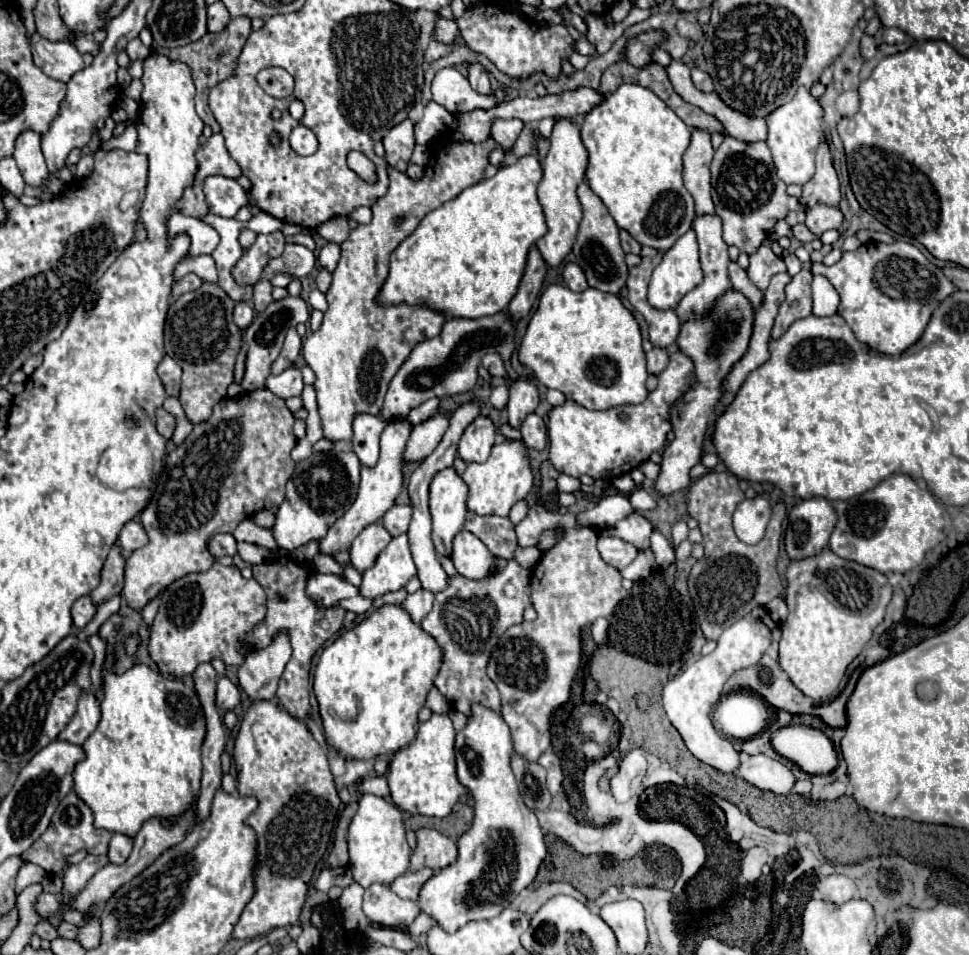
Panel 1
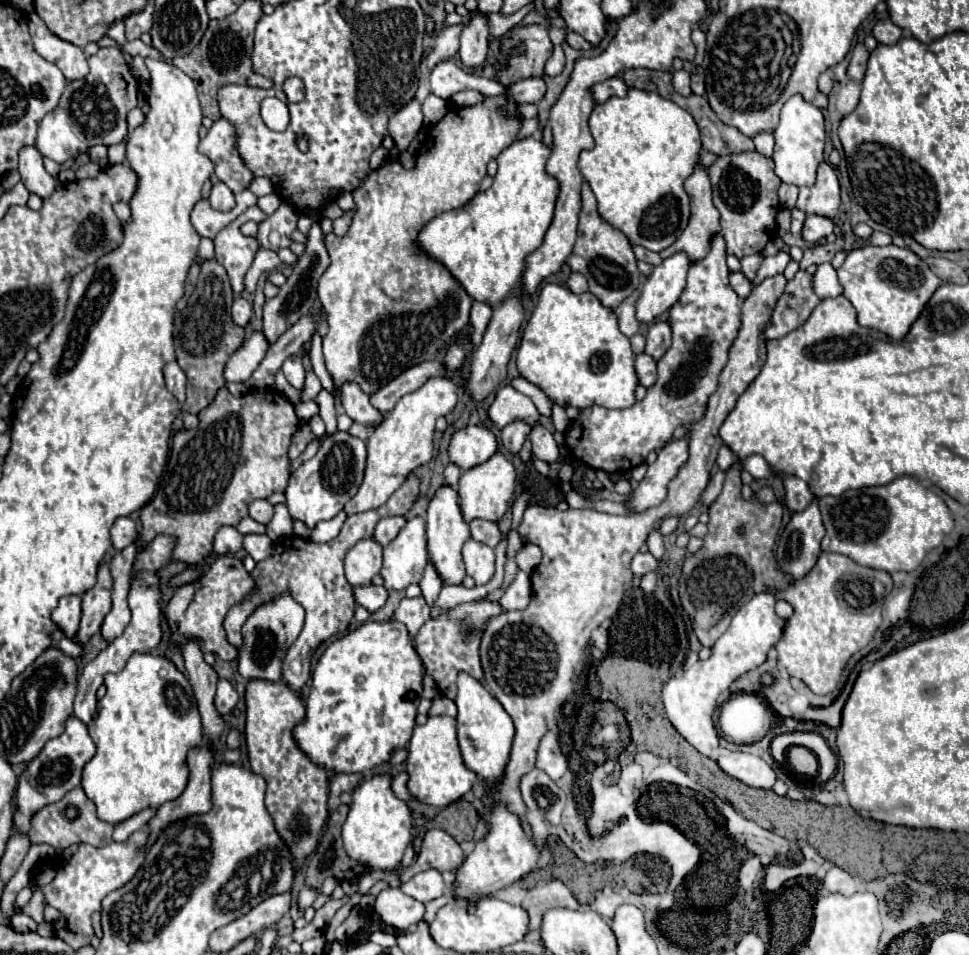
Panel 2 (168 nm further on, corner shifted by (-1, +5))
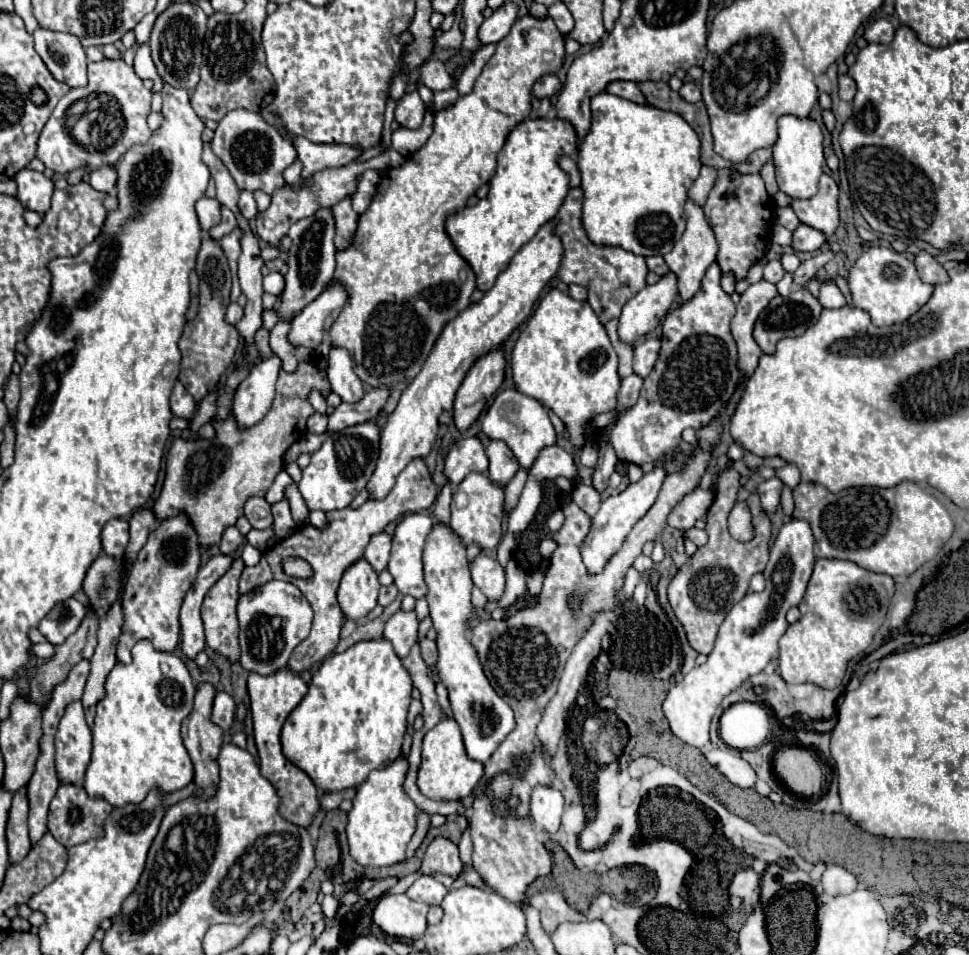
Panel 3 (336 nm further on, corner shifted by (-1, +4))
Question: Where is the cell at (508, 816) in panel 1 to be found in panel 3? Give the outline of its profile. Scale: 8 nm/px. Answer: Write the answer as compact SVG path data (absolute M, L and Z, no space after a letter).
M436 523L432 533L428 535L424 547L424 577L428 585L426 599L430 607L430 617L438 633L436 637L438 661L434 667L448 691L452 715L462 729L462 739L468 757L486 763L490 755L498 749L498 745L506 739L506 735L514 729L516 721L510 705L494 691L494 687L486 679L476 649L466 637L470 629L468 621L474 611L470 603L470 589L474 583L470 579L466 549L462 547L460 539L448 525Z

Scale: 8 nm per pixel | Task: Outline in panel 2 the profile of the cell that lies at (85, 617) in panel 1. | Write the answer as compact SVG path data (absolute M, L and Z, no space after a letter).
M64 596L60 598L56 610L52 612L52 620L64 630L66 638L72 638L80 628L80 614L82 614L82 598L80 596Z

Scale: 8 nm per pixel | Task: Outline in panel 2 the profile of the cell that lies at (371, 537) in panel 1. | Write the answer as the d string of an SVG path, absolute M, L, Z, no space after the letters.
M374 536L360 540L344 560L346 580L352 586L370 584L372 576L380 572L382 566L382 546L374 540Z

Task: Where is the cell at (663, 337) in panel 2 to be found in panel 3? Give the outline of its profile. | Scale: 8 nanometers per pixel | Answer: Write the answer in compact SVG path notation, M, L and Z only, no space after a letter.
M648 337L642 343L638 343L634 347L634 373L646 379L658 359L658 351L660 351L660 339Z

